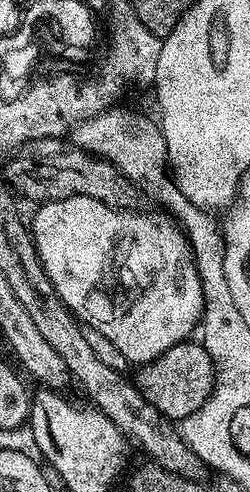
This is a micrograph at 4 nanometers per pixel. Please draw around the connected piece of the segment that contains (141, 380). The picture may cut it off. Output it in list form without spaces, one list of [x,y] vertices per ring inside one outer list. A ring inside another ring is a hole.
[[[185,341],[166,349],[157,359],[143,364],[134,376],[134,384],[143,396],[144,402],[161,412],[169,421],[179,421],[190,417],[210,397],[216,384],[216,370],[210,353],[206,353],[203,342]]]

